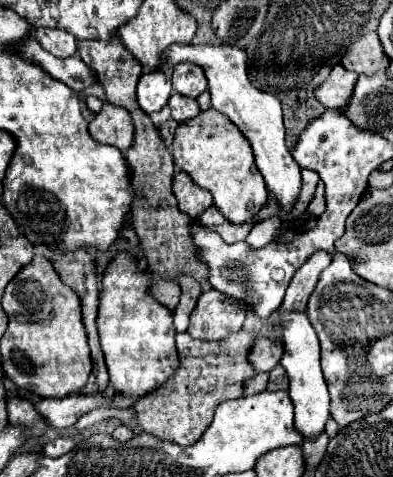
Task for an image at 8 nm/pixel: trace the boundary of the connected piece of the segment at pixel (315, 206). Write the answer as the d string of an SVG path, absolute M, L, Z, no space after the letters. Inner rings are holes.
M320 180L317 184L314 196L307 207L308 213L312 216L319 217L326 209L325 202L325 185Z

